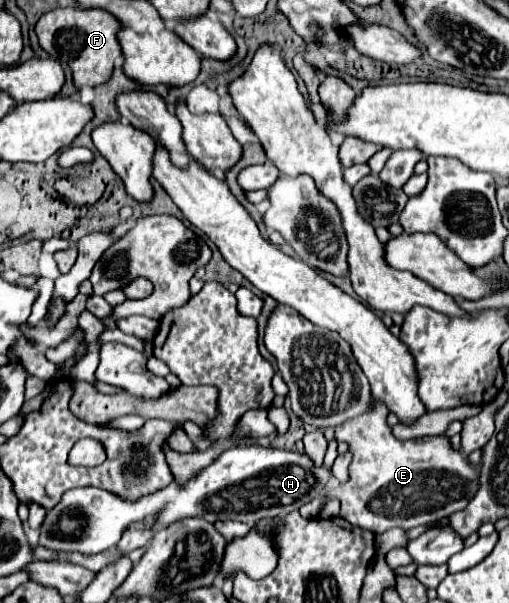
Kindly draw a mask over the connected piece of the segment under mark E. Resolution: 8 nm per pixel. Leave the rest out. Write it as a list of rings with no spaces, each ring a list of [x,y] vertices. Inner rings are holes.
[[[373,399],[373,409],[345,425],[335,427],[337,441],[349,443],[353,463],[349,465],[349,481],[327,489],[325,497],[313,499],[299,509],[303,518],[315,518],[321,507],[331,499],[341,501],[341,513],[345,521],[355,527],[385,533],[393,527],[413,529],[417,525],[433,523],[445,515],[465,509],[469,499],[479,487],[477,469],[473,469],[461,451],[453,451],[445,435],[419,437],[399,441],[393,437],[387,425],[390,411],[381,401]]]

